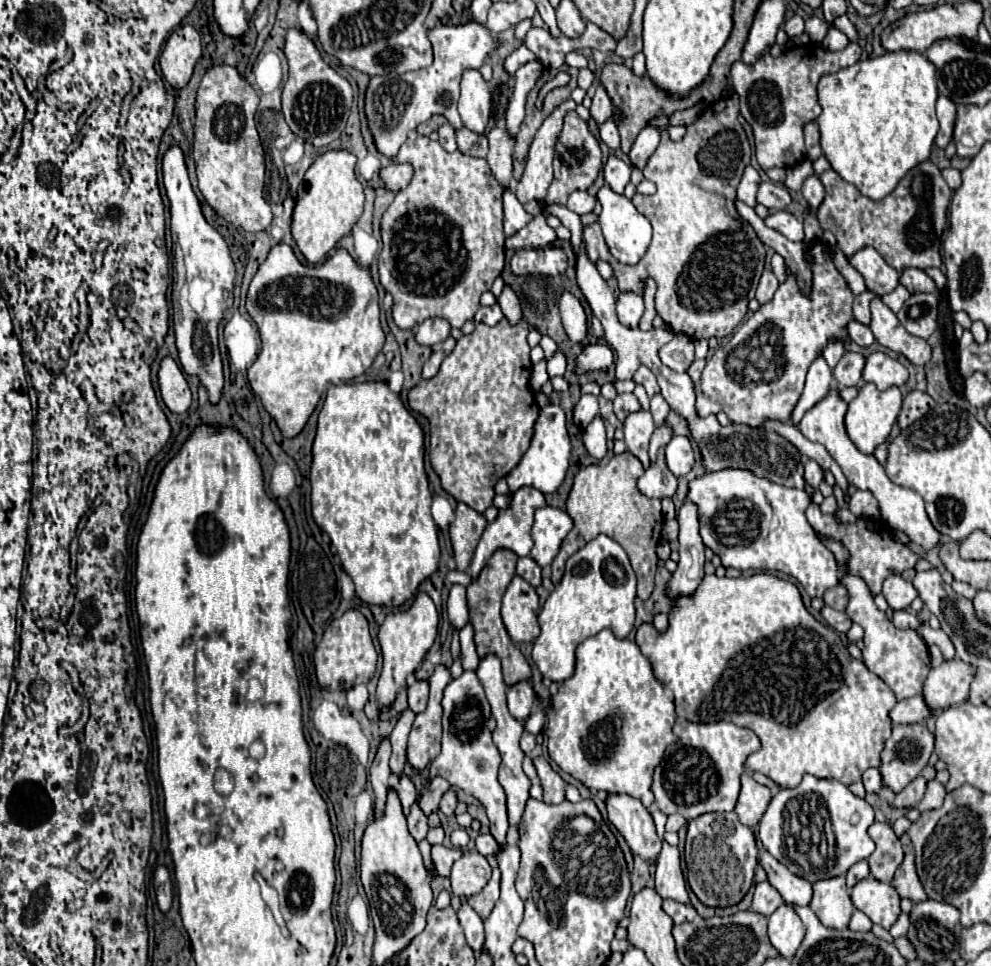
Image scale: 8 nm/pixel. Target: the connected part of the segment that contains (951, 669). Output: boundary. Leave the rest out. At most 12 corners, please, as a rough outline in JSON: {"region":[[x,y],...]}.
{"region":[[958,657],[924,681],[930,715],[966,701],[972,667]]}

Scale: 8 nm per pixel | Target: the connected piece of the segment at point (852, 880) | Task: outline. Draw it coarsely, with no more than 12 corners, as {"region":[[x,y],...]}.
{"region":[[866,861],[854,863],[846,873],[848,889],[870,877]]}

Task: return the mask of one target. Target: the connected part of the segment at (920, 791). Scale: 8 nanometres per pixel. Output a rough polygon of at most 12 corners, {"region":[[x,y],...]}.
{"region":[[916,777],[894,799],[894,807],[916,807],[926,779]]}

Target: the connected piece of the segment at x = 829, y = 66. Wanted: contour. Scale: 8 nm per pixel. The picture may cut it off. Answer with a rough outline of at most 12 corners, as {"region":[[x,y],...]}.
{"region":[[816,43],[736,61],[730,83],[762,169],[806,157],[822,75],[862,47]]}

